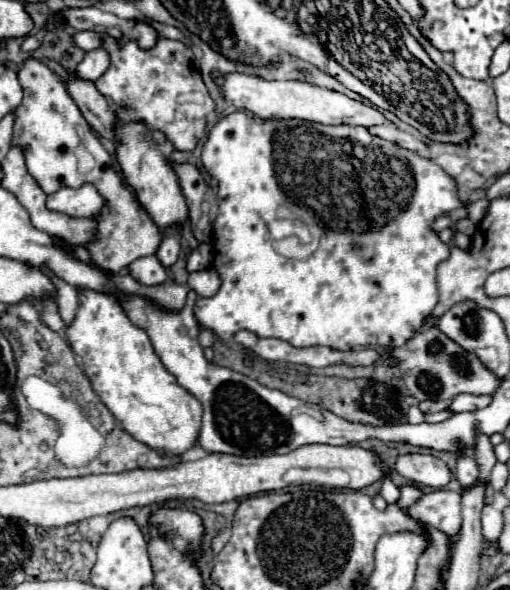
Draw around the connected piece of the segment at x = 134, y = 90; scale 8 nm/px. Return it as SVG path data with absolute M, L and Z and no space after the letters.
M84 30L72 34L72 44L84 52L102 46L110 54L110 70L98 78L96 86L116 110L122 110L122 114L130 118L130 122L142 122L150 130L162 132L174 150L180 152L194 150L196 144L206 136L208 112L216 112L216 104L202 80L198 58L184 42L158 38L152 48L144 50L138 46L138 42L130 40L120 48L118 40L110 38L110 34Z

